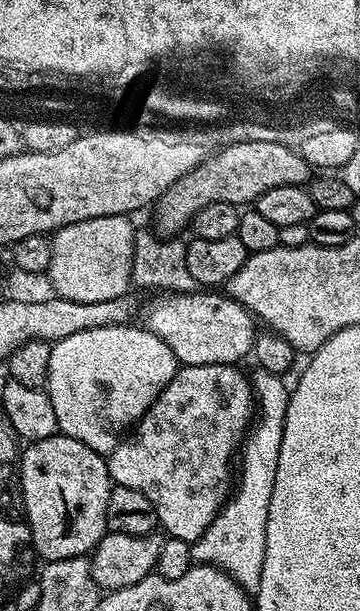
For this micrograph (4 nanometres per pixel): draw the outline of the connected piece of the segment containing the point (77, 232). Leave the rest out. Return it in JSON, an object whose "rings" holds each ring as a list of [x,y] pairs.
{"rings":[[[126,215],[77,221],[52,235],[52,256],[47,271],[58,297],[76,303],[111,300],[128,293],[136,229]]]}

